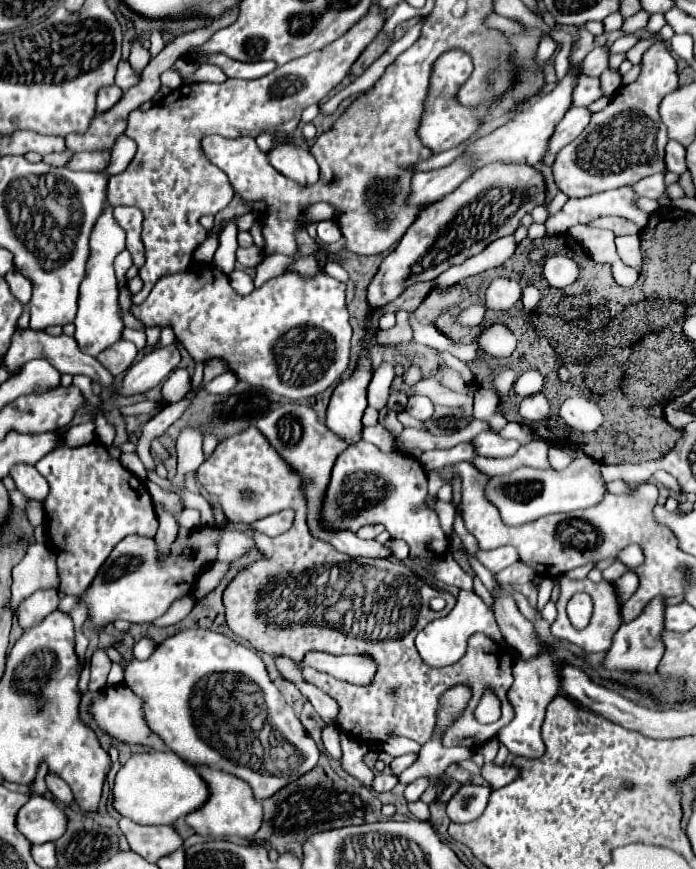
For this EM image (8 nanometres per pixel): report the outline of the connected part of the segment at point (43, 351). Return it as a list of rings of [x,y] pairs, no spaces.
[[[15,330],[15,334],[13,334],[13,342],[11,342],[11,348],[9,348],[9,352],[5,354],[5,360],[3,360],[3,364],[5,364],[5,368],[7,368],[7,372],[11,374],[13,370],[17,370],[17,368],[21,368],[25,362],[29,362],[29,358],[45,358],[45,360],[49,360],[61,374],[85,374],[85,376],[89,376],[93,382],[97,382],[99,386],[103,386],[103,388],[113,388],[113,376],[109,374],[109,370],[105,370],[93,356],[87,356],[87,354],[83,354],[79,348],[77,348],[77,342],[75,342],[75,338],[71,338],[71,336],[65,336],[65,334],[61,334],[61,336],[49,336],[49,334],[45,334],[45,332],[41,332],[41,334],[37,334],[37,332],[33,332],[33,330]]]

